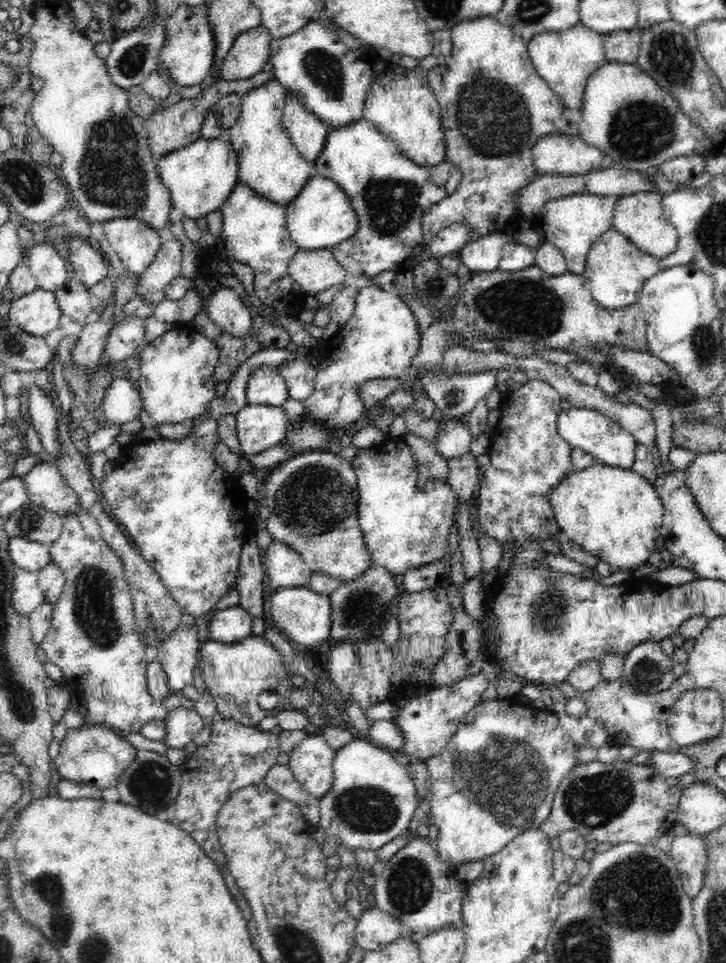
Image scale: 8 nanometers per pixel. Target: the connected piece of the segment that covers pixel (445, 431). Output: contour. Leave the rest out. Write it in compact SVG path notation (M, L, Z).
M467 419L462 421L441 421L442 435L432 442L436 451L445 459L462 458L470 453L473 437L470 433Z

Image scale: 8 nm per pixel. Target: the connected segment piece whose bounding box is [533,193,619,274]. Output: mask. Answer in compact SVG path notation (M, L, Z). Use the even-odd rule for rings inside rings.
M586 193L573 194L549 200L534 218L533 224L543 240L554 244L564 255L568 271L582 274L586 270L587 256L594 241L613 226L614 209L619 197L600 196Z

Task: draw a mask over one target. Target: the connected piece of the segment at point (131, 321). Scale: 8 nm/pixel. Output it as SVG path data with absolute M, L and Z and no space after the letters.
M125 316L115 325L108 336L105 355L113 364L120 364L136 352L135 348L146 337L144 319L136 316Z

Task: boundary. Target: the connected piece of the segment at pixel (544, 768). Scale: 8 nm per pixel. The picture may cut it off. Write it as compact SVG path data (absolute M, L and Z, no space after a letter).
M498 697L476 703L476 706L468 714L465 714L465 717L460 721L458 728L456 728L444 750L440 754L424 760L431 782L431 799L429 800L431 806L430 812L432 812L431 818L440 831L438 840L434 844L441 861L445 864L451 864L451 867L454 867L455 870L458 866L468 862L484 862L486 858L490 858L496 852L500 852L518 834L528 832L528 829L532 827L540 827L542 822L551 813L553 798L561 780L574 768L574 765L578 764L575 755L577 748L578 746L572 742L570 735L563 729L557 714L548 710L532 708L531 706L518 706L518 704L513 704L509 699Z

